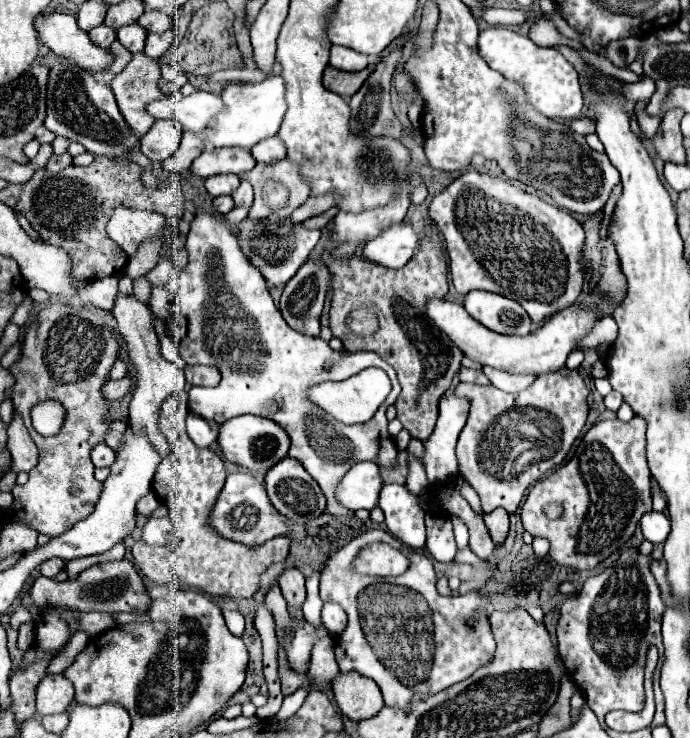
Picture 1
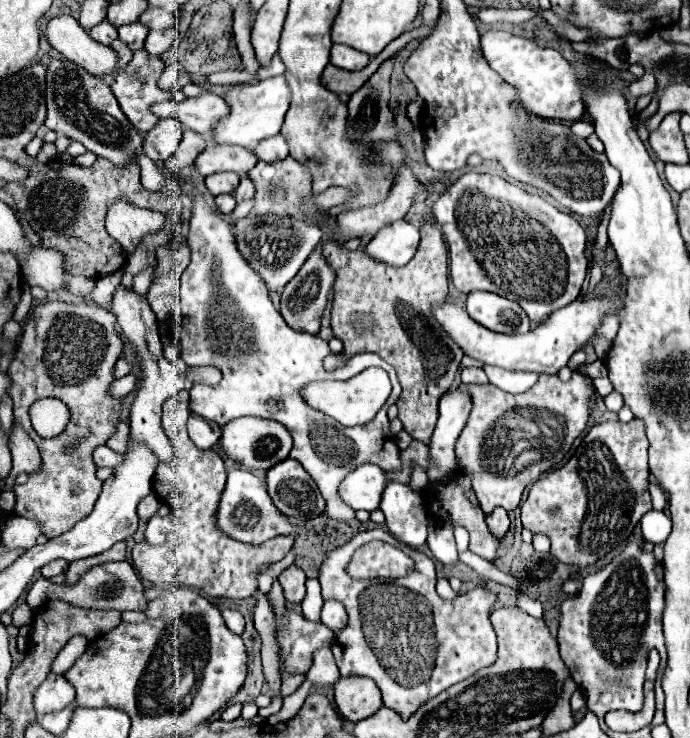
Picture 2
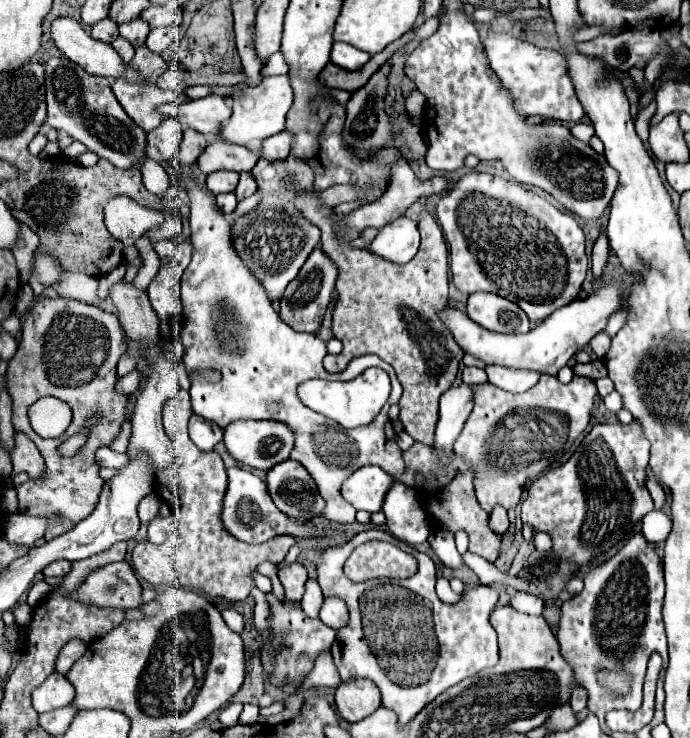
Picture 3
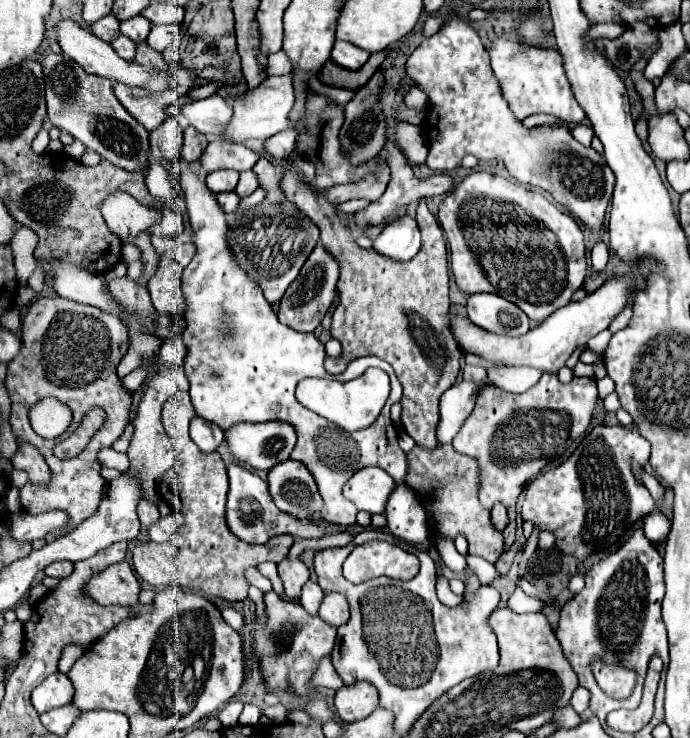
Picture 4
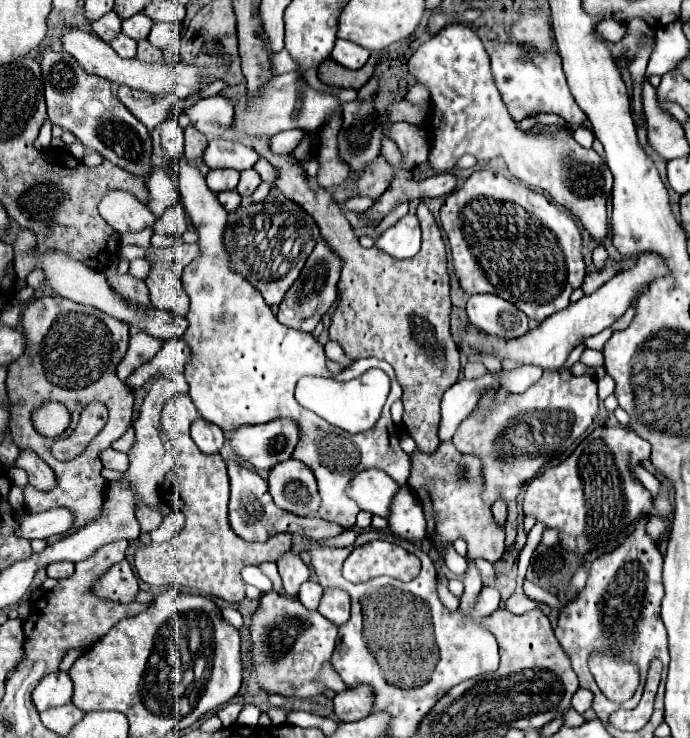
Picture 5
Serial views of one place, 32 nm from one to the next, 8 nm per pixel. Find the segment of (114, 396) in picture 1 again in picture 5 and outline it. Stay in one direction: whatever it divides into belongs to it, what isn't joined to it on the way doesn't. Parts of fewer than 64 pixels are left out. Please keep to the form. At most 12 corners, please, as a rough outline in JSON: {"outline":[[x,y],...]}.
{"outline":[[180,340],[164,342],[164,348],[136,368],[126,386],[136,390],[158,374],[184,368],[190,348]]}

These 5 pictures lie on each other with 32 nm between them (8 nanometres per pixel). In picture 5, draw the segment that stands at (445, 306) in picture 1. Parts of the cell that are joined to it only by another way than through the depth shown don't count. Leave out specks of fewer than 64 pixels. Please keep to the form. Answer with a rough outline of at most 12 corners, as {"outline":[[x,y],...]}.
{"outline":[[644,254],[520,338],[460,324],[480,354],[560,370],[668,268]]}

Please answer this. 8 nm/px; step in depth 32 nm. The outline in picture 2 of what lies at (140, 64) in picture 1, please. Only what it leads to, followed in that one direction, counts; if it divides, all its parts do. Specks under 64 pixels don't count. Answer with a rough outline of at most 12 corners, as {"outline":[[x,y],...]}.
{"outline":[[144,50],[114,76],[112,92],[130,124],[146,134],[158,122],[154,102],[164,62]]}

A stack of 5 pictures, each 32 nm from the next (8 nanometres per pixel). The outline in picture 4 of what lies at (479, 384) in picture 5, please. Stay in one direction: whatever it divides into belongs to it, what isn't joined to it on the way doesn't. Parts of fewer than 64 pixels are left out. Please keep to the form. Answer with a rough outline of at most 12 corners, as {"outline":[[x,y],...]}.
{"outline":[[462,380],[442,394],[438,446],[452,444],[474,410],[478,384]]}

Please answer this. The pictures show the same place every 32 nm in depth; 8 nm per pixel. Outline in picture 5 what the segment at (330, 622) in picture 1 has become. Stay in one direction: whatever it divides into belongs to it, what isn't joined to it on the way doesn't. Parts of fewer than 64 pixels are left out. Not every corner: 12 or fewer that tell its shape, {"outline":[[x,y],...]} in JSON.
{"outline":[[324,590],[318,612],[344,624],[350,598],[344,590]]}

